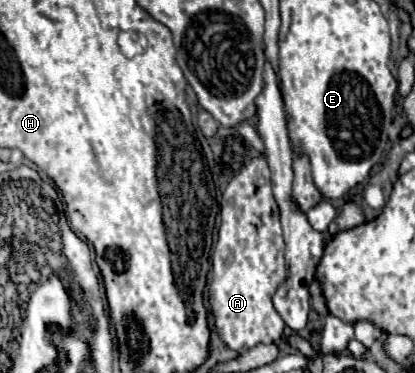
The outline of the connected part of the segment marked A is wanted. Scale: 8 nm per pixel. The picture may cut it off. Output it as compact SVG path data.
M263 155L255 157L247 167L243 167L227 185L223 201L219 201L221 223L218 228L218 241L213 248L210 262L213 283L209 285L211 309L215 315L215 325L229 349L239 353L255 347L257 343L277 343L283 335L285 321L273 307L273 293L285 283L285 243L279 221L279 207L271 193L271 171Z

